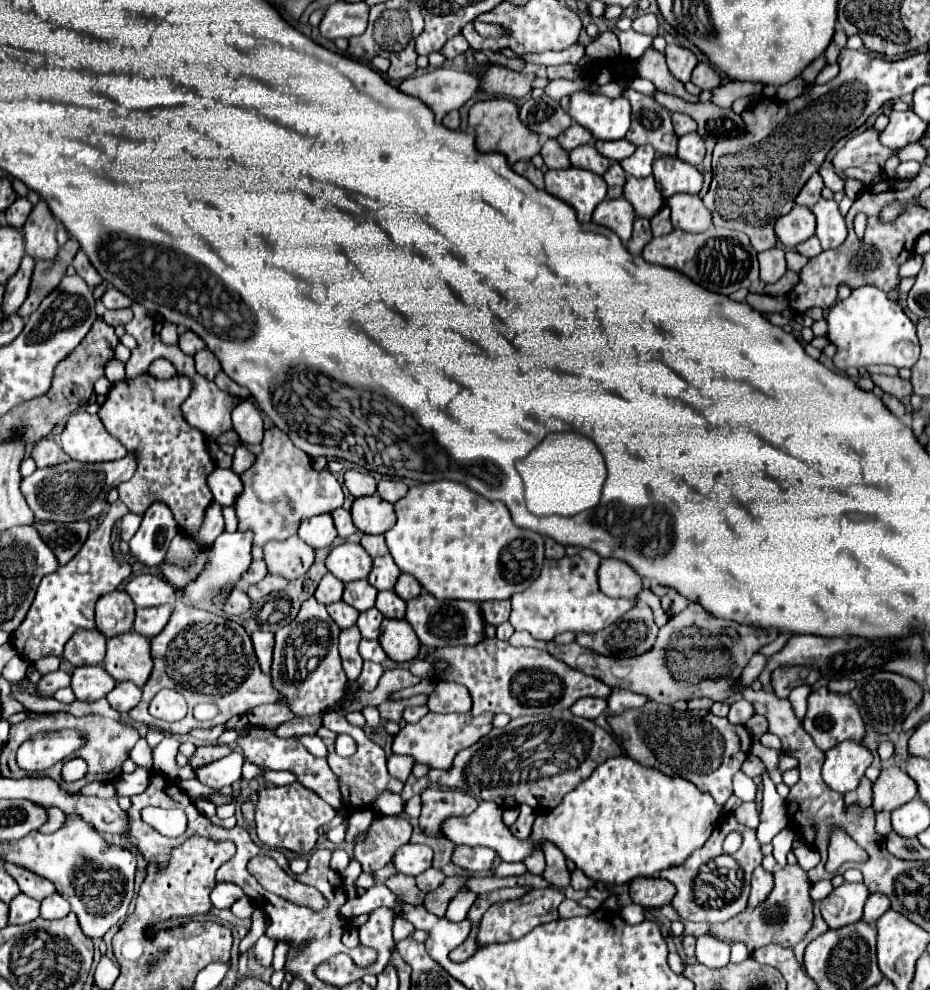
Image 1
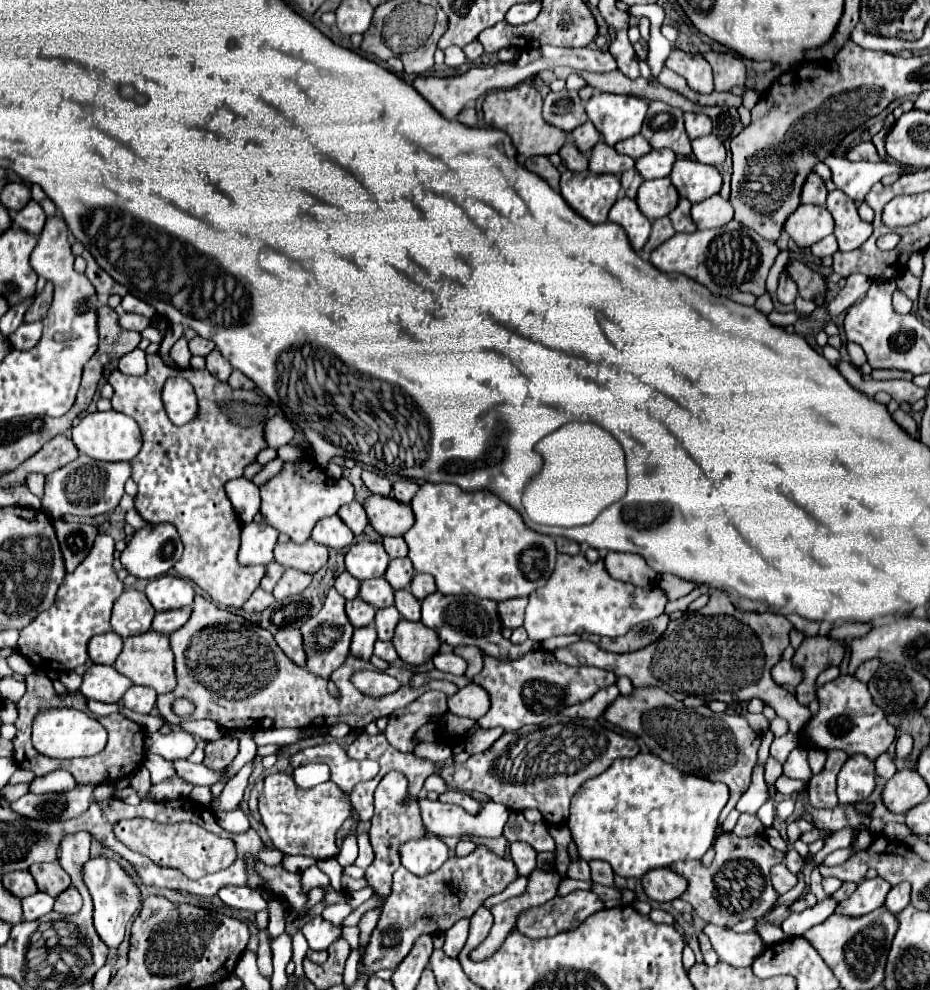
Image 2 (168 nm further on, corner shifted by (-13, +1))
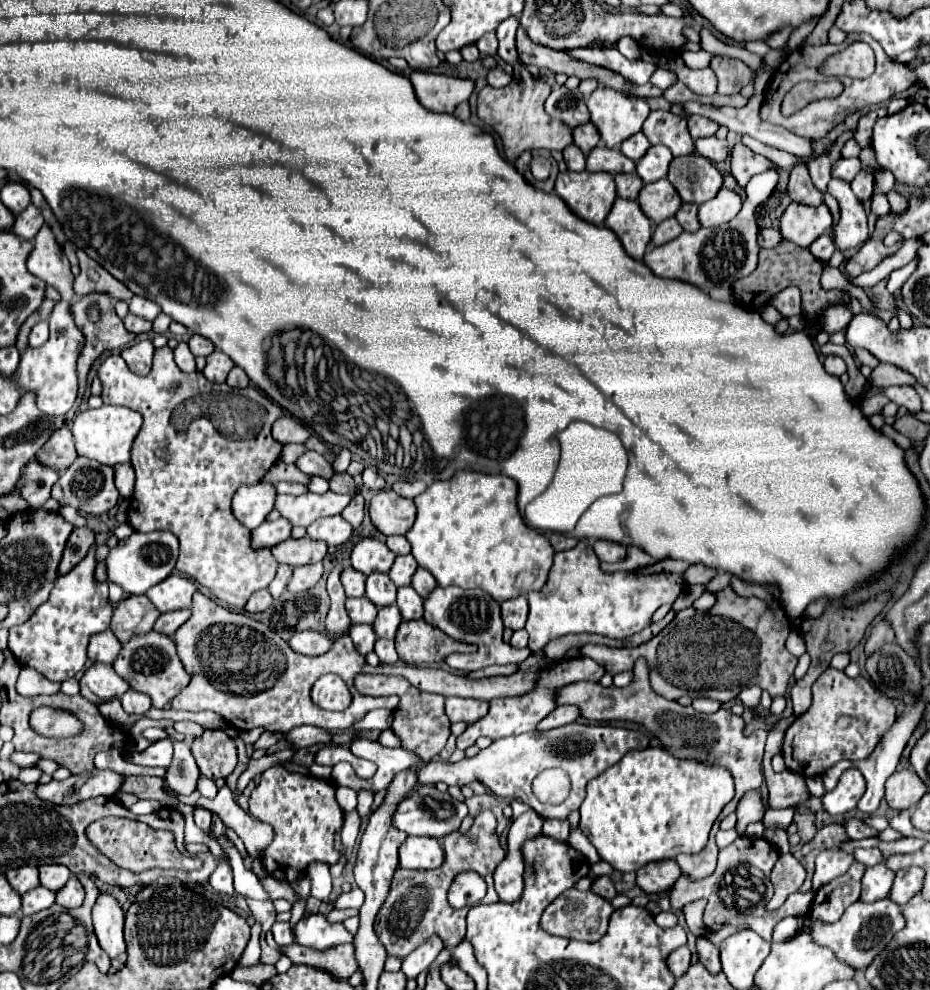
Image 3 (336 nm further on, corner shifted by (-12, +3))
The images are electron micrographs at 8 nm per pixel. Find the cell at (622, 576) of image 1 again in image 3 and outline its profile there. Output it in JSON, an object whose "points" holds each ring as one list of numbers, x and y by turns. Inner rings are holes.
{"points":[[603,539,595,541,593,549,595,549,597,557,599,557,601,561,605,561,605,563,617,563,617,561,625,559,625,553,627,553,625,545,613,543,613,541,603,541]]}

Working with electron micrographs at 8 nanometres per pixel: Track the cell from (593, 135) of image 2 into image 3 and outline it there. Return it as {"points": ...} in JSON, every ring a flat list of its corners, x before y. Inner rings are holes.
{"points":[[585,123,585,125,575,127,575,129,573,129,573,139,575,139,575,145,577,145,585,155,587,155,593,147,597,147,599,141,601,141,595,125,591,125,591,123]]}

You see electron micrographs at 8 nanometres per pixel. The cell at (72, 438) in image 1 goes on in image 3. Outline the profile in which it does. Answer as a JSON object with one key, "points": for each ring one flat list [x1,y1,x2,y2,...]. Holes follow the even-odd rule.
{"points":[[101,405,99,409,81,411,71,423,77,453,87,457,87,459,109,465,109,467,117,465,117,463,127,463,133,439,137,437,139,429,141,429,141,423,143,423,141,415,137,411,131,411,129,407]]}

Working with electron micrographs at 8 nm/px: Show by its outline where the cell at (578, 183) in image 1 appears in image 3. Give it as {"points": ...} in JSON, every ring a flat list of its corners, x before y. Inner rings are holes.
{"points":[[591,171,559,173,555,181,555,193,575,215,595,225,603,225,613,201,617,199,613,177,609,173]]}

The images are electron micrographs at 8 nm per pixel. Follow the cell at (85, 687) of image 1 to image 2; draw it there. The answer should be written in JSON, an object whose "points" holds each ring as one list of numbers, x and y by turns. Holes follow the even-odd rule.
{"points":[[92,665,84,673,84,681,80,691,86,699,102,701,102,703,116,703,122,695,132,687,132,681,120,675,112,665]]}

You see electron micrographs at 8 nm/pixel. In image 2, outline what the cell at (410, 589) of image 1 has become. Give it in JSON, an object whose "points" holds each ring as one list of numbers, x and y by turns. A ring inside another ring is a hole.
{"points":[[416,573,414,579,412,579,412,585,410,585,410,591,412,595,422,601,424,597,432,595,436,591,436,583,434,583,434,577,432,575,426,575,426,573]]}

